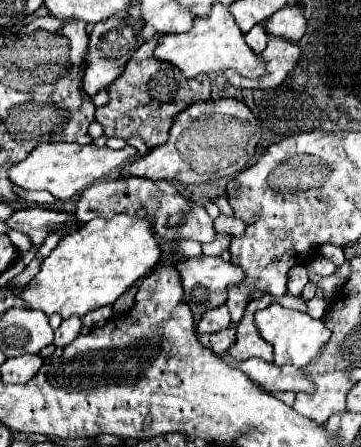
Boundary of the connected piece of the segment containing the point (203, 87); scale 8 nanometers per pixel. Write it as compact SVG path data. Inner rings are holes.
M158 38L142 44L134 56L128 60L122 76L108 86L110 102L96 108L96 122L102 124L106 138L132 138L140 136L148 148L156 148L168 140L172 120L178 112L190 108L194 102L210 100L210 80L206 74L194 80L184 78L184 74L168 62L154 60L152 52Z

